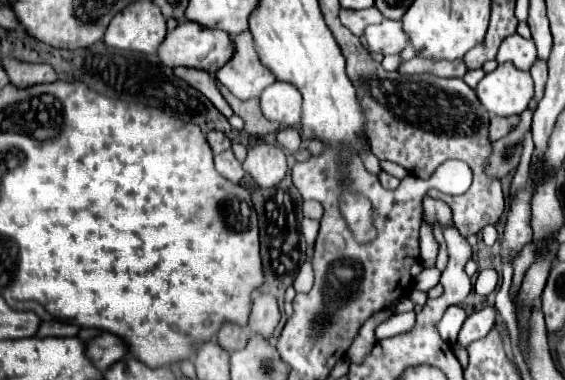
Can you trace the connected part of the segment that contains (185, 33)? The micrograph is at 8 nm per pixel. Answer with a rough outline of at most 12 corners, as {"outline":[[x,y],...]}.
{"outline":[[192,21],[166,33],[166,67],[216,73],[234,55],[228,33]]}

